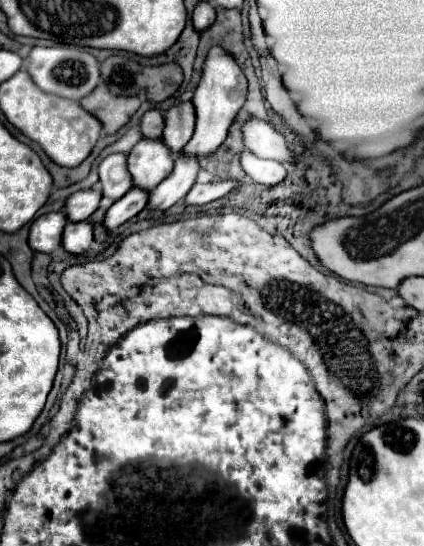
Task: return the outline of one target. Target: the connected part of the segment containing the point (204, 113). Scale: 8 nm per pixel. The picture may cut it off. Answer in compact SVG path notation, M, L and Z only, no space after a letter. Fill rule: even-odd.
M219 47L209 49L207 59L203 63L199 85L193 95L193 105L197 111L197 125L195 125L195 133L191 141L185 145L185 153L195 153L199 157L213 153L213 149L217 149L225 141L227 129L233 123L237 111L243 107L245 97L247 97L247 77L243 69L237 65L237 61L225 49L219 49Z

